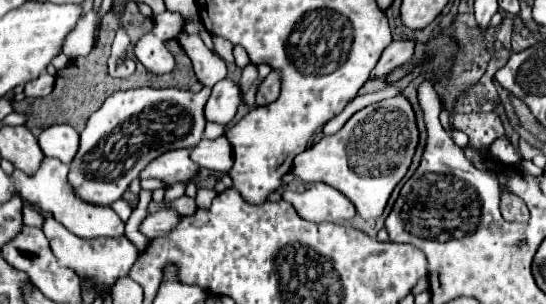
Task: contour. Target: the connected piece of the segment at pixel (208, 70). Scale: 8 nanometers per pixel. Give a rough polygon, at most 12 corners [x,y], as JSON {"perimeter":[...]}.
{"perimeter":[[181,33],[195,75],[213,87],[227,75],[225,61],[199,35]]}

